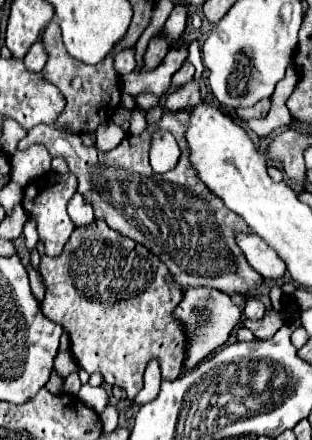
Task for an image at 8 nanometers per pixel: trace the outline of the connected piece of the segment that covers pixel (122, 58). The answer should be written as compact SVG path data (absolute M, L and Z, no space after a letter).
M124 48L120 50L116 56L114 56L114 68L120 76L124 74L130 74L136 66L136 60L134 60L134 48Z

